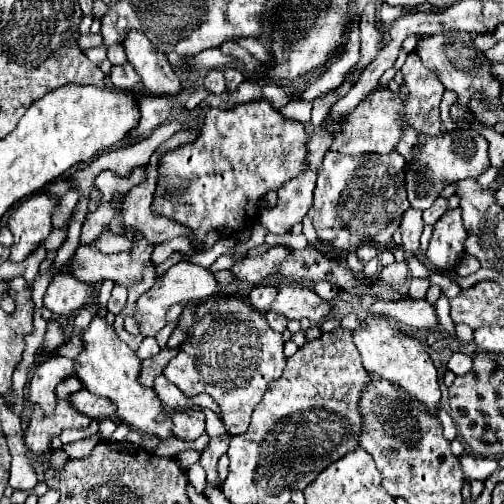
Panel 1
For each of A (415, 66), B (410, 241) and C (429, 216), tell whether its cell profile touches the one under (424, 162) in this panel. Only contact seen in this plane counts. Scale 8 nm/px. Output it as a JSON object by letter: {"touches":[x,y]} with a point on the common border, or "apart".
{"A":{"touches":[432,136]},"B":{"touches":[416,208]},"C":{"touches":[431,204]}}

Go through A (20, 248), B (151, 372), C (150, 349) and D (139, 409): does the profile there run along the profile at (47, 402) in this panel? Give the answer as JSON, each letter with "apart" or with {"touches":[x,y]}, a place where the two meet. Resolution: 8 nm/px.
{"A":"apart","B":"apart","C":"apart","D":{"touches":[74,367]}}

